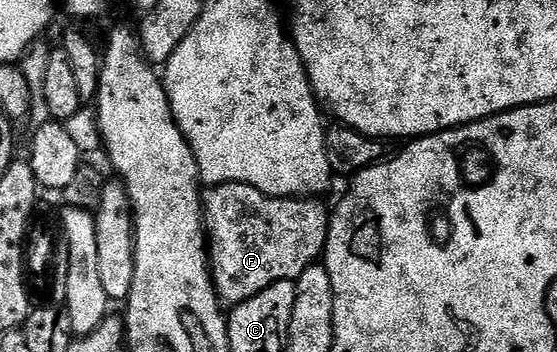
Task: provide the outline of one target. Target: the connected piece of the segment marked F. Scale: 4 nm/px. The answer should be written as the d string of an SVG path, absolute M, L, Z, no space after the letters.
M246 183L213 185L203 194L203 198L212 282L225 306L238 306L279 281L295 281L302 271L306 271L306 267L321 260L330 220L329 206L320 202L323 200L312 197L271 197Z

